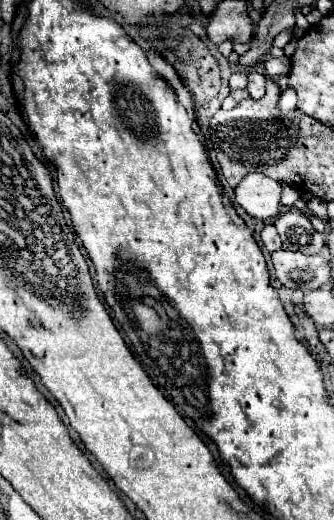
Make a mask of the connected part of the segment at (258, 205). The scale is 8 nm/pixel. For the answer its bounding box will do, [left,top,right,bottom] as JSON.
[235,172,281,220]

